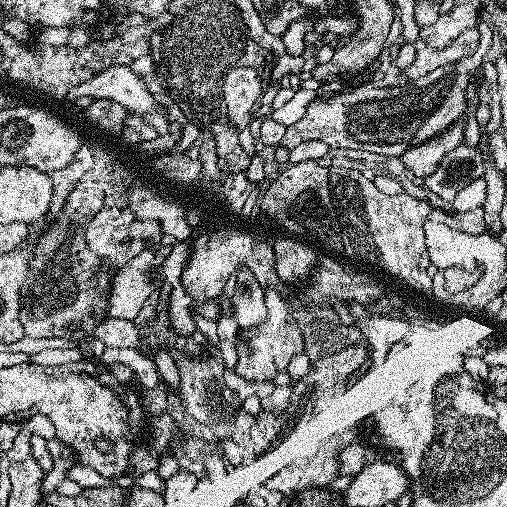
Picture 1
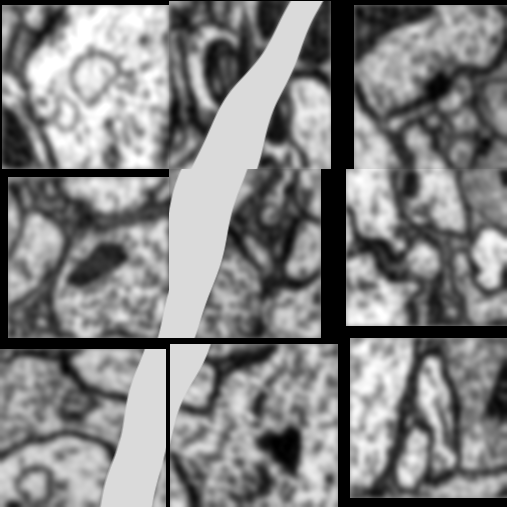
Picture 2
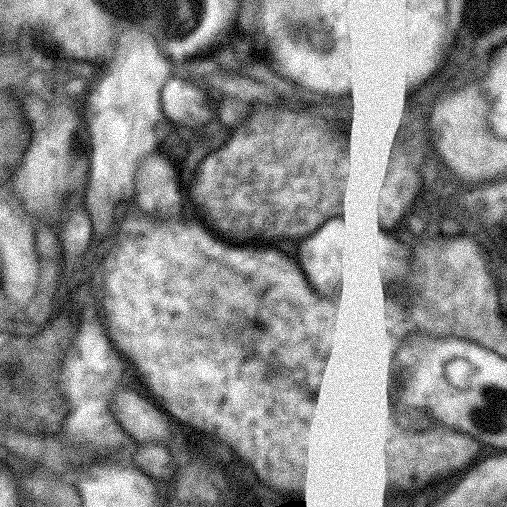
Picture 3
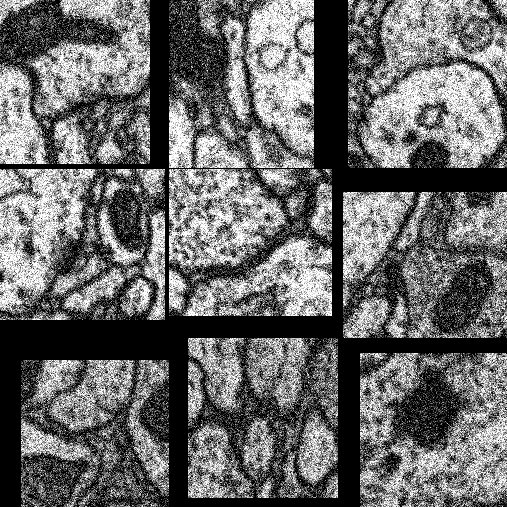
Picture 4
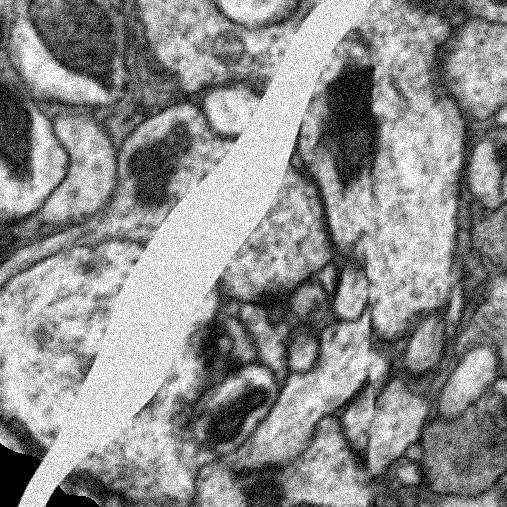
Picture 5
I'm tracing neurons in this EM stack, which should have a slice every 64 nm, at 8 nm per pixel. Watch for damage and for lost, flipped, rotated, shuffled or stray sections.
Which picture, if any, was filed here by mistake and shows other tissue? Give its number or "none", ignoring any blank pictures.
1

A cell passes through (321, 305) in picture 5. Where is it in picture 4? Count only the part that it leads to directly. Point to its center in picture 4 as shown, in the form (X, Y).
(283, 177)

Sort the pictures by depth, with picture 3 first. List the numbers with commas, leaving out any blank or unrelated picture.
3, 2, 4, 5

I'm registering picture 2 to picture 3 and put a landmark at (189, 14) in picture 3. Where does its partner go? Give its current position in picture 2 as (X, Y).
(217, 78)

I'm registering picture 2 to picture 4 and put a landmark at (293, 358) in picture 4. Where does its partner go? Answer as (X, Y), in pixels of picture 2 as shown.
(446, 178)

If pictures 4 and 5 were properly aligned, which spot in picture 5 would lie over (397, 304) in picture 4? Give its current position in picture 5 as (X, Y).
(497, 199)

